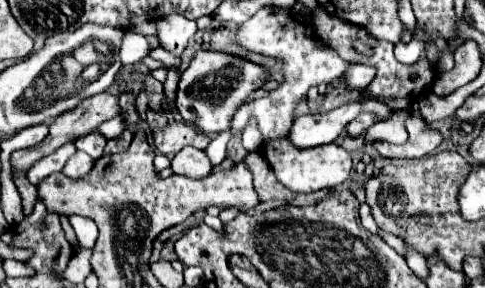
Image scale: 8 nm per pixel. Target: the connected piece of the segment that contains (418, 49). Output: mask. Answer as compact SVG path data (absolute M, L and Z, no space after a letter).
M412 39L410 43L398 43L396 45L396 57L398 57L398 61L402 61L402 63L416 63L416 59L424 53L424 49L426 49L426 39L424 41L418 41L418 39Z

